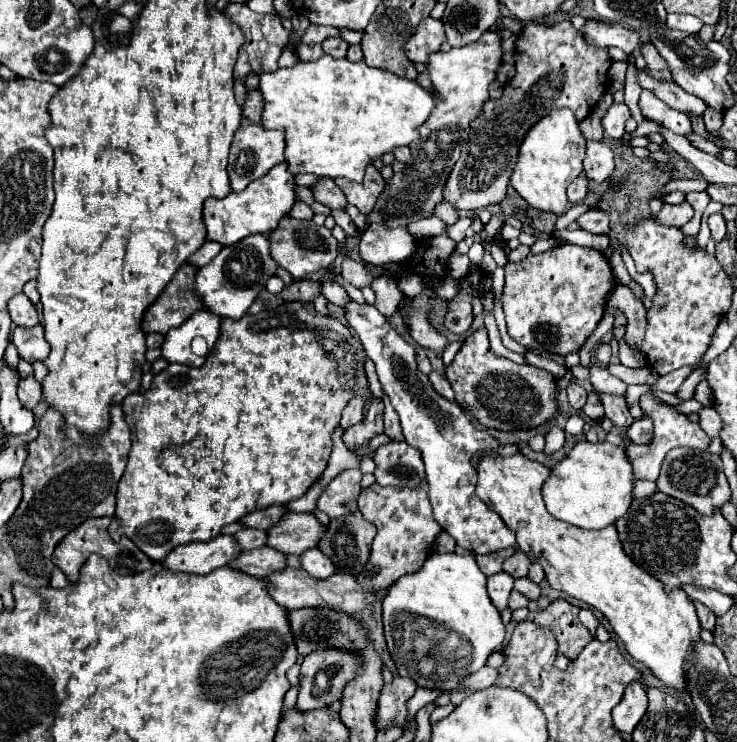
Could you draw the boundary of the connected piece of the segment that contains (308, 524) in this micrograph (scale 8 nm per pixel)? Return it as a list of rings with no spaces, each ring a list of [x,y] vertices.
[[[288,513],[276,527],[268,531],[268,545],[284,553],[304,553],[318,547],[326,525],[322,525],[312,513]]]

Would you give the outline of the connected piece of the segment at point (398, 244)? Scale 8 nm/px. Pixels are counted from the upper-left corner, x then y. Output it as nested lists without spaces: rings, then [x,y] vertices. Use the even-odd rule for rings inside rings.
[[[370,223],[370,227],[362,233],[360,241],[360,257],[366,263],[384,265],[384,263],[406,263],[414,257],[416,241],[406,231],[406,227],[388,229],[378,223]]]

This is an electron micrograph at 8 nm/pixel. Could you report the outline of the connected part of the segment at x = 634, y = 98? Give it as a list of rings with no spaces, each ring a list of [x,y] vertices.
[[[633,55],[628,57],[628,69],[626,72],[626,80],[624,86],[624,103],[630,109],[632,118],[639,124],[645,120],[642,112],[640,111],[638,101],[642,91],[641,86],[637,81],[637,71],[635,67],[635,58]]]

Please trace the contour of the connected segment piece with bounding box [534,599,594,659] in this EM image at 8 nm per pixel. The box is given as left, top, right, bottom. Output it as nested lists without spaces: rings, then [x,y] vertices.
[[[554,599],[544,611],[538,611],[534,617],[534,623],[540,627],[548,627],[556,641],[558,641],[558,653],[566,655],[568,659],[576,659],[582,649],[594,639],[586,627],[582,627],[578,619],[578,607],[570,605],[564,599]]]

